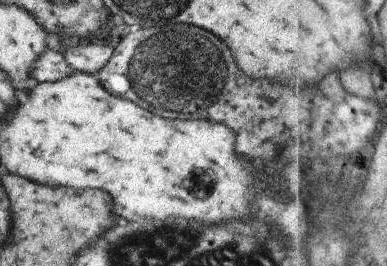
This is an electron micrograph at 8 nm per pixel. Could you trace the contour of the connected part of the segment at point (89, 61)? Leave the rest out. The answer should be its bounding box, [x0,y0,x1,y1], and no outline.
[62,41,112,74]

